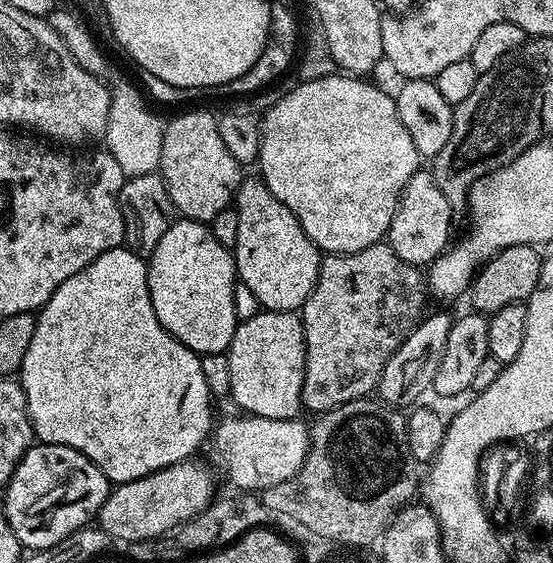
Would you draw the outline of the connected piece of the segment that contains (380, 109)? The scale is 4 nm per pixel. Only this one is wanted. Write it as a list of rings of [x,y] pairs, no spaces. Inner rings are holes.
[[[333,73],[314,81],[300,81],[293,91],[286,92],[265,115],[262,115],[259,178],[263,179],[266,189],[270,189],[270,193],[274,193],[278,201],[282,201],[282,205],[286,205],[286,209],[290,209],[290,213],[298,217],[298,225],[302,225],[306,237],[310,237],[310,241],[314,241],[314,245],[319,247],[321,252],[330,255],[358,253],[370,245],[381,242],[387,236],[390,225],[394,221],[394,213],[400,204],[400,195],[406,189],[406,181],[410,181],[413,173],[421,170],[422,167],[422,156],[418,153],[418,149],[414,149],[414,141],[410,141],[410,133],[406,133],[406,125],[402,125],[402,117],[398,117],[395,98],[391,94],[387,95],[382,88],[368,82],[372,81],[364,77],[353,77],[347,73]]]

